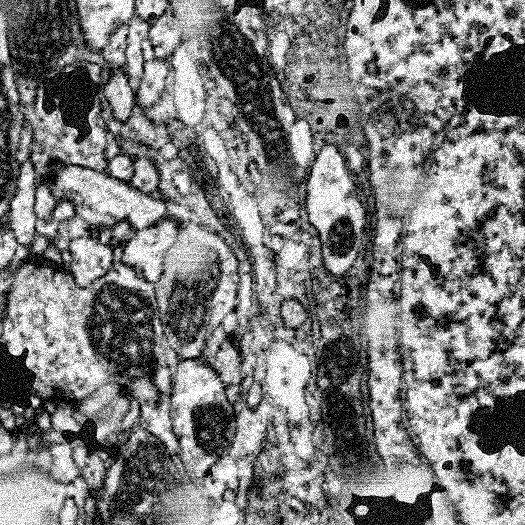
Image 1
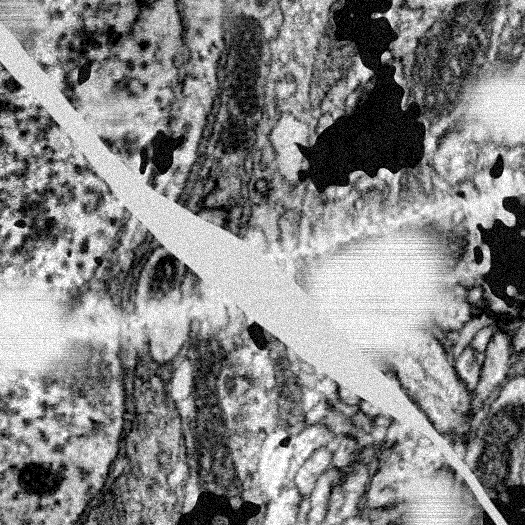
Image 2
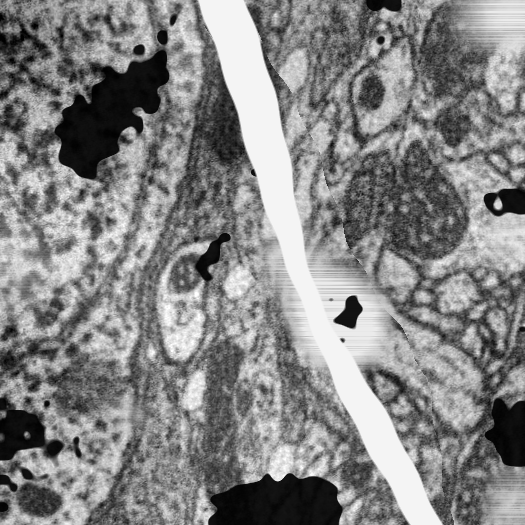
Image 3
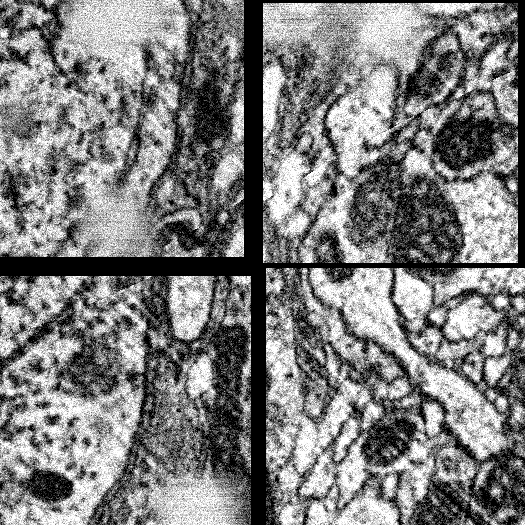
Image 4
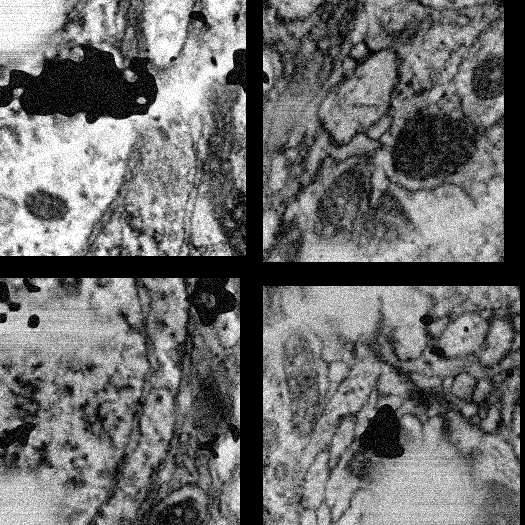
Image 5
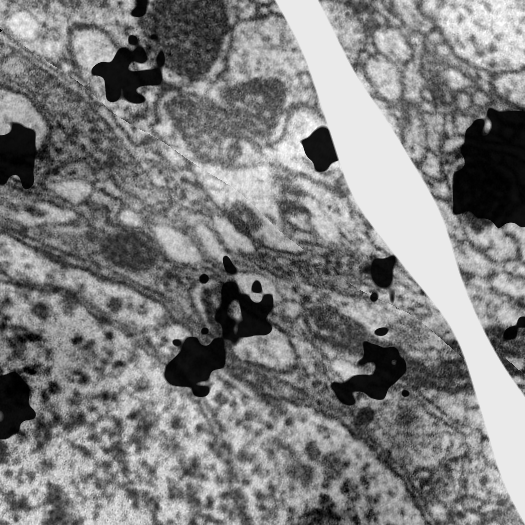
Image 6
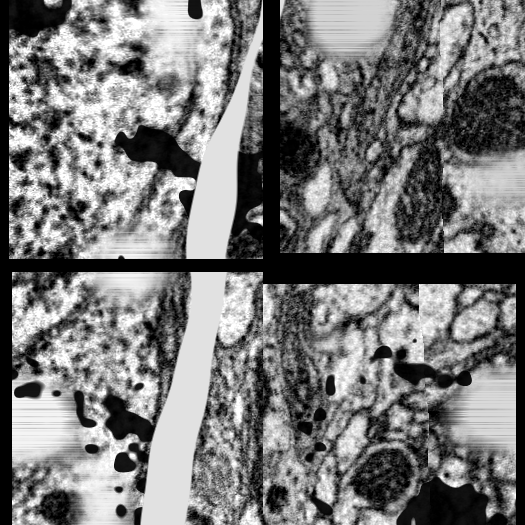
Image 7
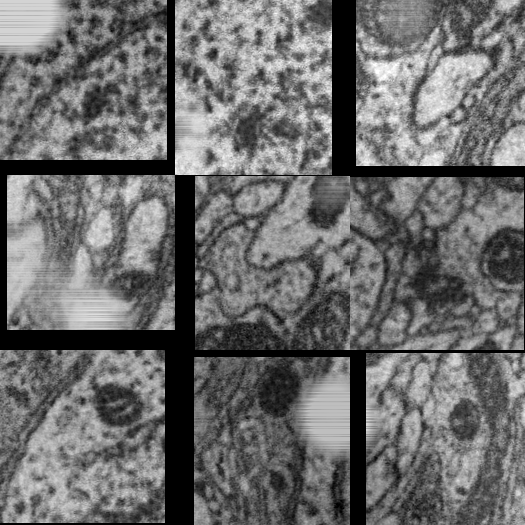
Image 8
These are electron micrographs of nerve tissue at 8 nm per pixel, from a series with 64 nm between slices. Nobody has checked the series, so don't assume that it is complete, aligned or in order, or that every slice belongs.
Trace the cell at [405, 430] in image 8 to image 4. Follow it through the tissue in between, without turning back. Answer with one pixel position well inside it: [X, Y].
[315, 485]

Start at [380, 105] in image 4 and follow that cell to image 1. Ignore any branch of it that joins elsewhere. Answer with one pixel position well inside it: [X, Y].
[202, 417]

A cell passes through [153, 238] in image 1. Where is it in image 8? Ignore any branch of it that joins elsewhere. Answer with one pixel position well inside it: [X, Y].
[316, 212]

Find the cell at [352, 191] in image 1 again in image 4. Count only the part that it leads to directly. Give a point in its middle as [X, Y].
[185, 252]

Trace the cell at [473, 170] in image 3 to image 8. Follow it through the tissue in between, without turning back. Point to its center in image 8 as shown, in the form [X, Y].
[282, 289]

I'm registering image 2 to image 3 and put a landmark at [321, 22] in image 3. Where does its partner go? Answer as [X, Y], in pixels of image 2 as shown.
[313, 40]

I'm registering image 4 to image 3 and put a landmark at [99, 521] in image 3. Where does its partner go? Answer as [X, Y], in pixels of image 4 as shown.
[103, 505]

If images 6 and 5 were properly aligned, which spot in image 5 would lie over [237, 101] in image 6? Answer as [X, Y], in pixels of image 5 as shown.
[386, 218]

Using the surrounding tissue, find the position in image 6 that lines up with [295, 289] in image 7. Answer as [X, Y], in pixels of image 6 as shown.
[249, 251]

